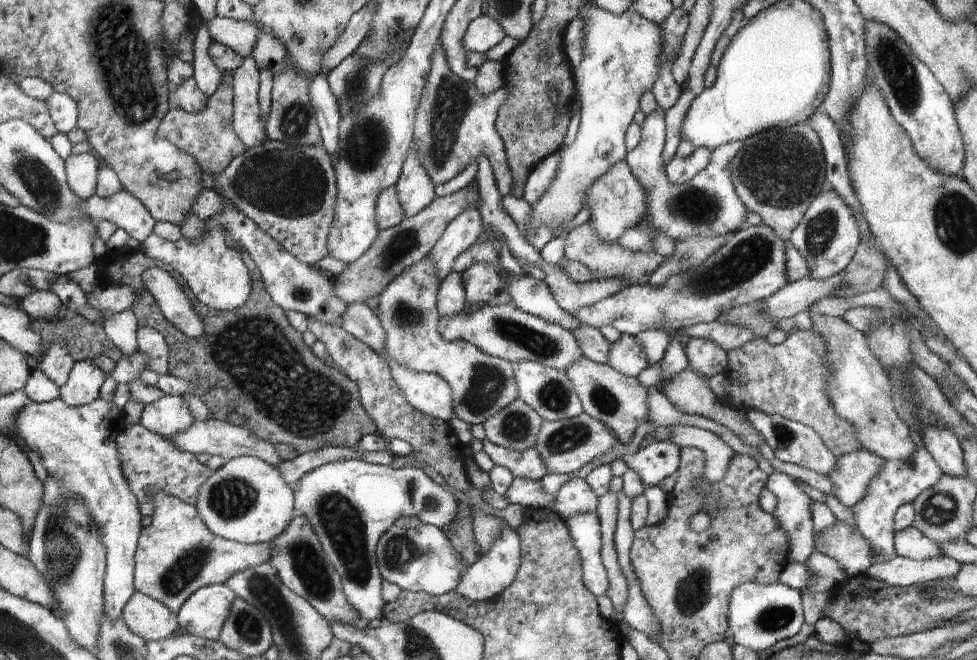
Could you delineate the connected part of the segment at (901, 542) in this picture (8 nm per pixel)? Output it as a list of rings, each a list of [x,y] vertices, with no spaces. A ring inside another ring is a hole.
[[[908,527],[894,532],[894,548],[901,557],[914,560],[926,560],[926,558],[940,558],[944,556],[937,542],[930,540],[917,528]]]

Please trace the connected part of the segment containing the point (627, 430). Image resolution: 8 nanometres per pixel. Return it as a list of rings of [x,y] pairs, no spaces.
[[[584,355],[580,356],[565,373],[580,398],[583,412],[610,426],[624,445],[629,444],[637,426],[648,421],[648,388],[640,384],[636,377],[626,376],[607,364],[596,364]]]

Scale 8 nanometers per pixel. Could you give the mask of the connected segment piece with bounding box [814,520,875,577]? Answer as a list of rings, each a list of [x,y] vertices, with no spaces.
[[[836,520],[836,524],[820,534],[814,534],[814,552],[834,558],[846,577],[865,573],[874,562],[874,554],[866,542],[866,538],[844,522]]]

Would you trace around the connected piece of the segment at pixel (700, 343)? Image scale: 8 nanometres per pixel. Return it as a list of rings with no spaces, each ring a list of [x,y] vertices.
[[[690,338],[684,346],[684,354],[694,372],[704,374],[709,379],[714,374],[724,373],[728,366],[728,354],[712,340]]]

